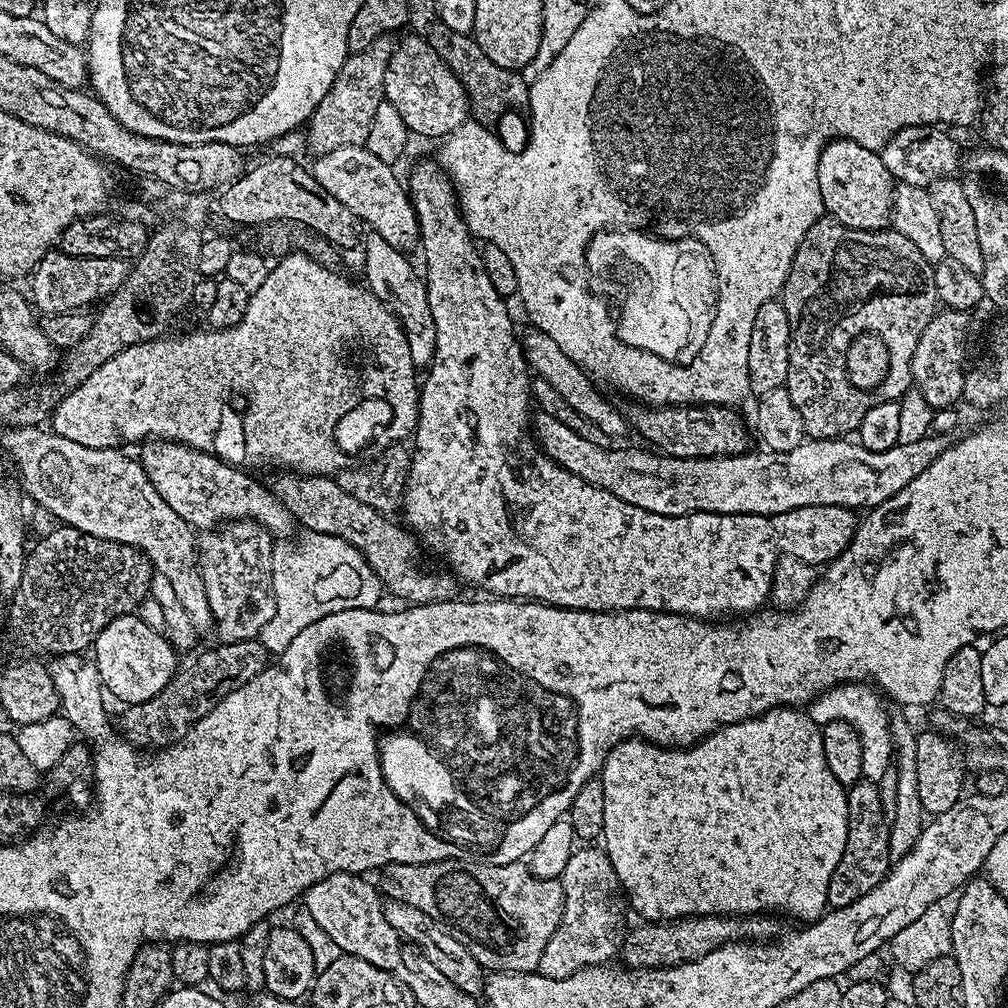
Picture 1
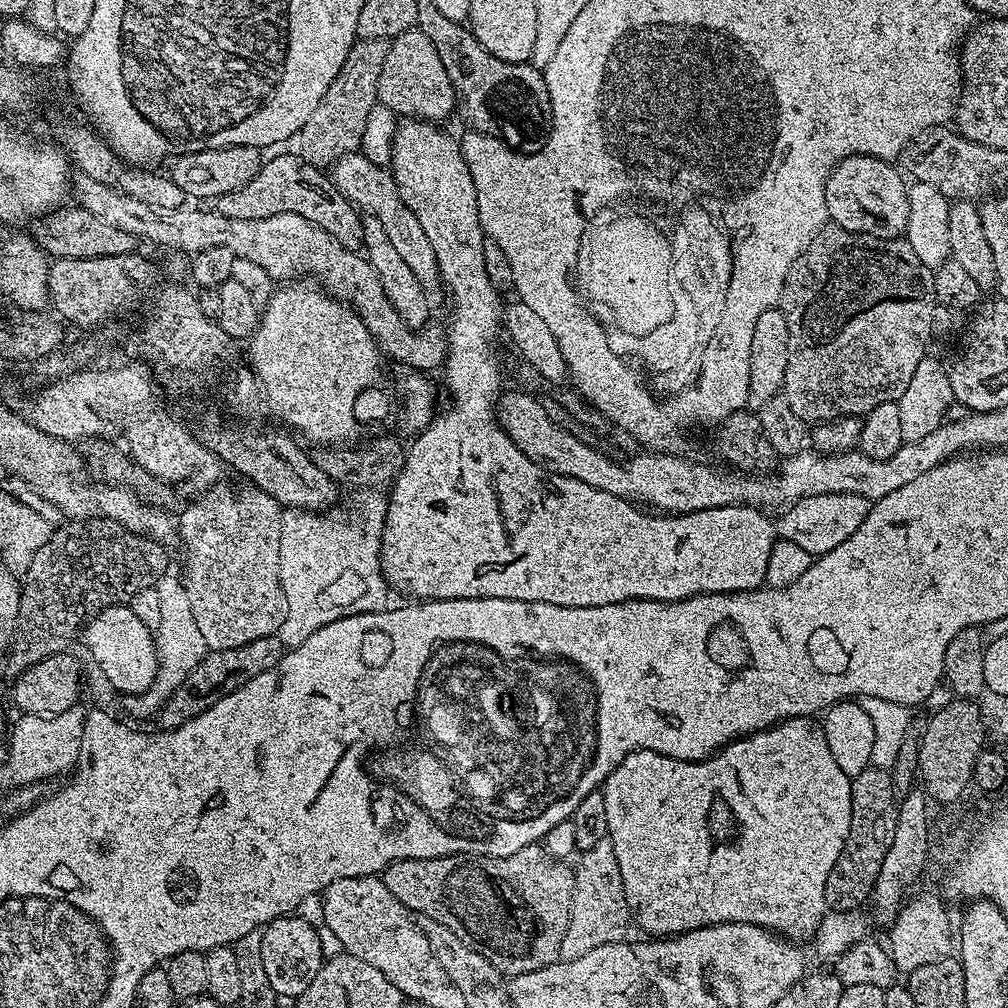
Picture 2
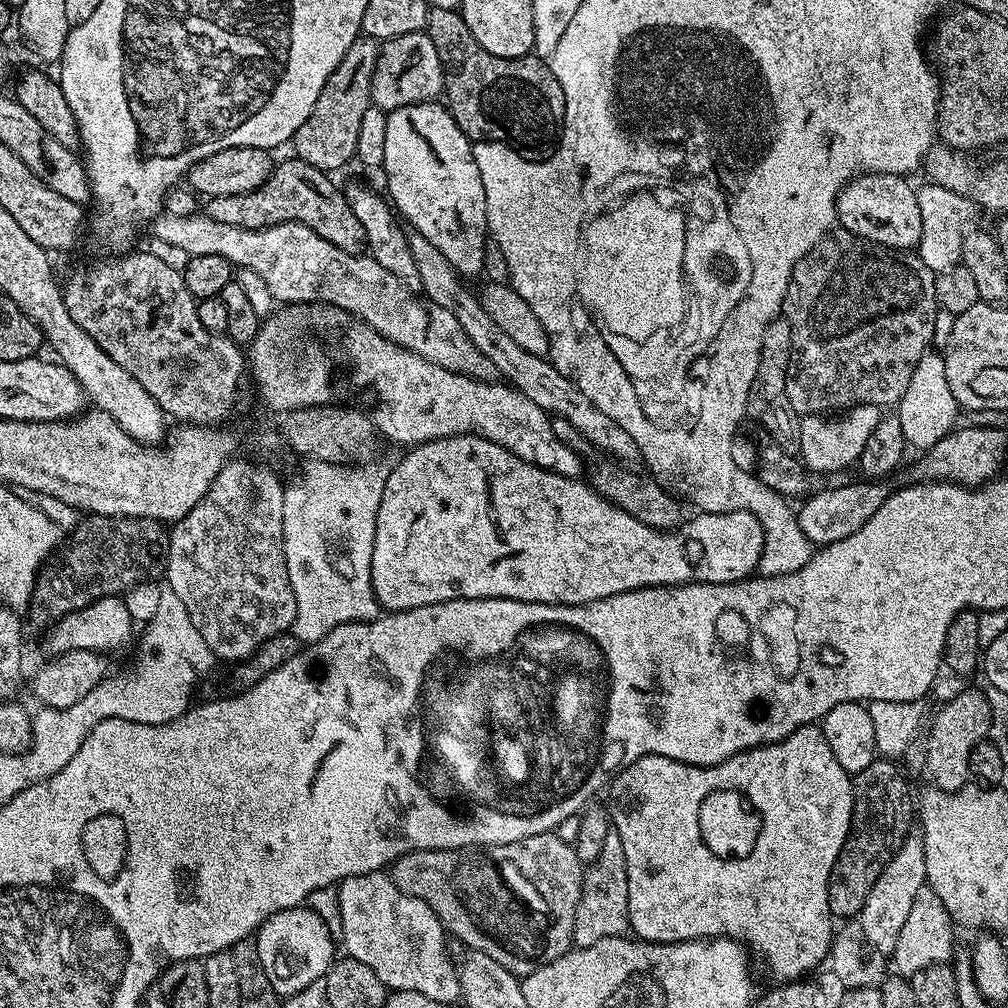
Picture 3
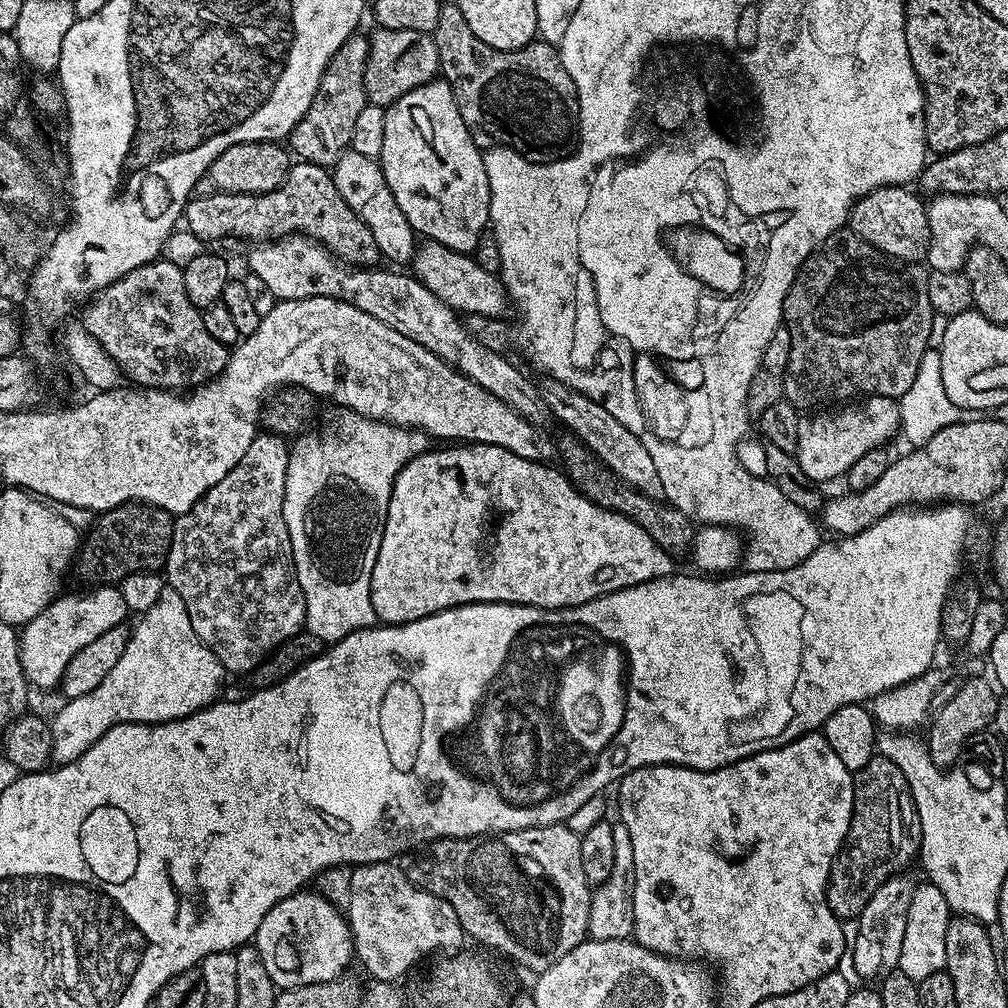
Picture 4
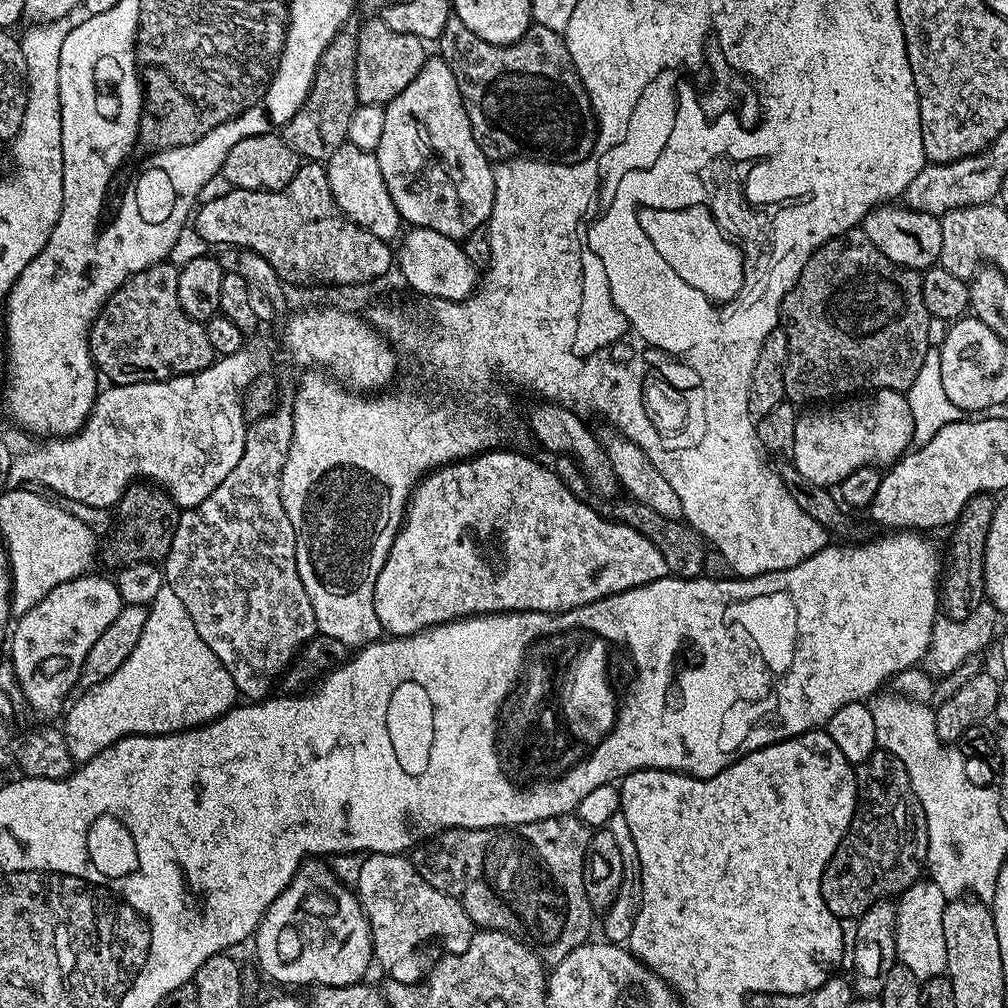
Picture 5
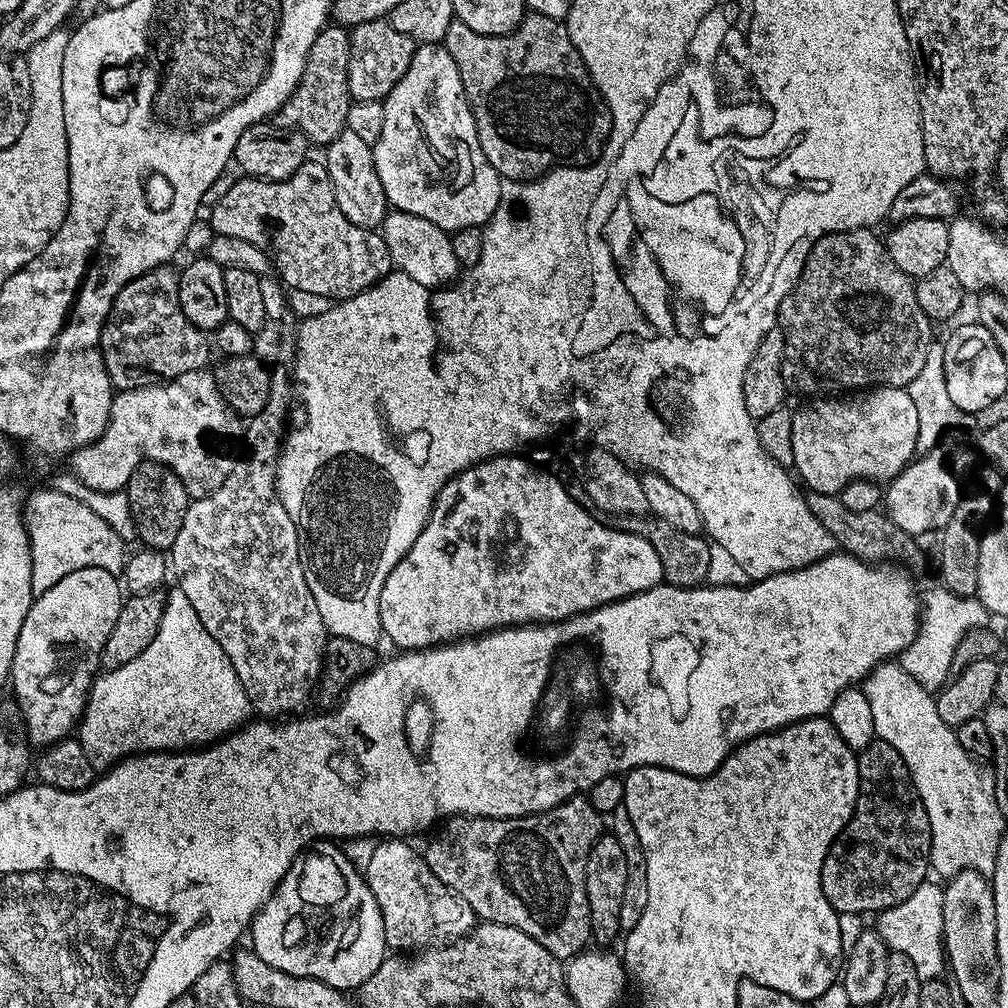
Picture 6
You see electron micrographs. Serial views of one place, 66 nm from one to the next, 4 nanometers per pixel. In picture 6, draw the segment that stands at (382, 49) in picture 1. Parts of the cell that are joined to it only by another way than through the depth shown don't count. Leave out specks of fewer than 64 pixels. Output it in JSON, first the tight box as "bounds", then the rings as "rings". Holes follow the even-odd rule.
{"bounds":[278,26,353,146],"rings":[[[344,26],[324,27],[318,34],[314,46],[310,46],[302,78],[294,94],[281,106],[278,120],[285,124],[285,129],[296,129],[305,133],[309,145],[327,146],[330,142],[334,142],[334,138],[338,138],[338,134],[345,131],[346,114],[353,102],[348,85],[349,74],[349,29]]]}

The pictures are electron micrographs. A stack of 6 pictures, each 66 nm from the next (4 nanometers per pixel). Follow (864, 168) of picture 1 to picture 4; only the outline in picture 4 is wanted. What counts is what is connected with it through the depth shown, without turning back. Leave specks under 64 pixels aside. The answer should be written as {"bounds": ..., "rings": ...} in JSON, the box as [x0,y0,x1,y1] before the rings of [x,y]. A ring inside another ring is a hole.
{"bounds":[851,186,930,261],"rings":[[[893,186],[879,188],[860,197],[852,207],[851,231],[894,260],[923,261],[930,246],[930,222],[925,201],[920,201],[921,197],[912,190],[908,186]]]}

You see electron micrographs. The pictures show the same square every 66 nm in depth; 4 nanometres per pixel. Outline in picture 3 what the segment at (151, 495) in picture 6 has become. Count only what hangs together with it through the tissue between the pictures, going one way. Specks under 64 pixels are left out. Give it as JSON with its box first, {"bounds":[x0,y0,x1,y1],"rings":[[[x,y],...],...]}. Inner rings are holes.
{"bounds":[26,515,170,630],"rings":[[[89,515],[77,524],[69,536],[59,551],[53,552],[45,561],[44,567],[36,575],[31,602],[26,609],[26,620],[30,626],[32,624],[41,630],[45,629],[68,613],[84,609],[103,597],[123,595],[142,581],[159,579],[167,571],[170,532],[157,520]]]}

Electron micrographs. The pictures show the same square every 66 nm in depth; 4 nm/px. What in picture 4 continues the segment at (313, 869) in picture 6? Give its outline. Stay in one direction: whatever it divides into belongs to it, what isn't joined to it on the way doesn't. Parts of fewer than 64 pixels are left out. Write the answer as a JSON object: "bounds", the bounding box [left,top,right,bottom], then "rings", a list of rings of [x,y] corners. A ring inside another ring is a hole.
{"bounds":[254,890,354,990],"rings":[[[301,890],[290,898],[282,898],[262,918],[254,943],[262,954],[262,962],[266,962],[270,978],[280,990],[337,980],[349,971],[348,963],[354,960],[352,931],[345,913],[316,890]]]}

